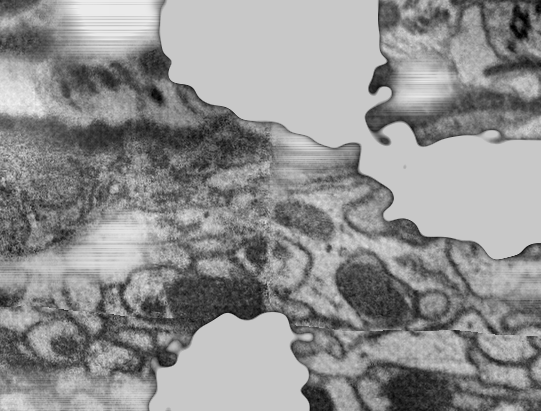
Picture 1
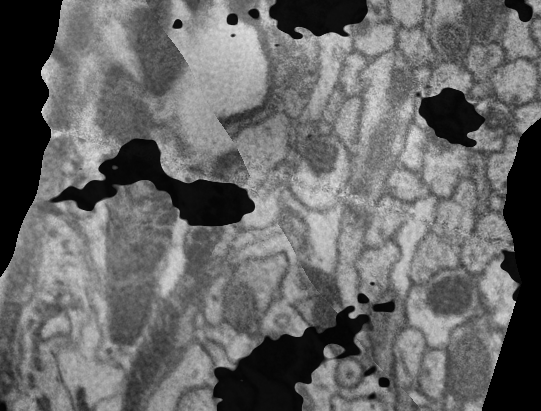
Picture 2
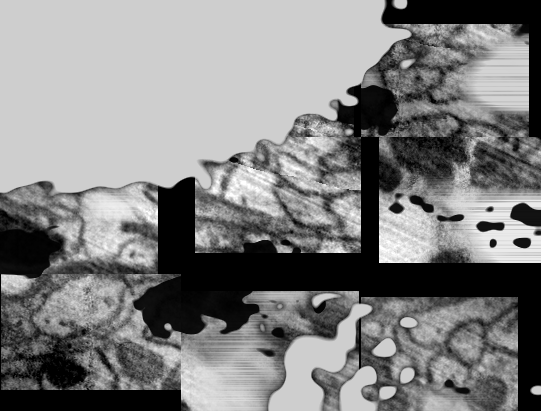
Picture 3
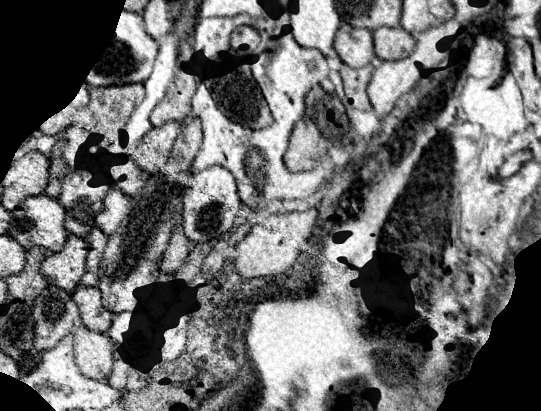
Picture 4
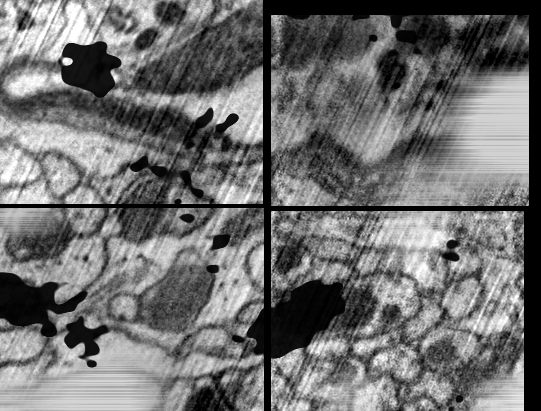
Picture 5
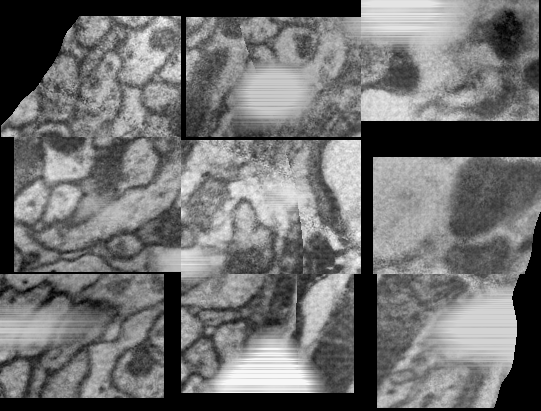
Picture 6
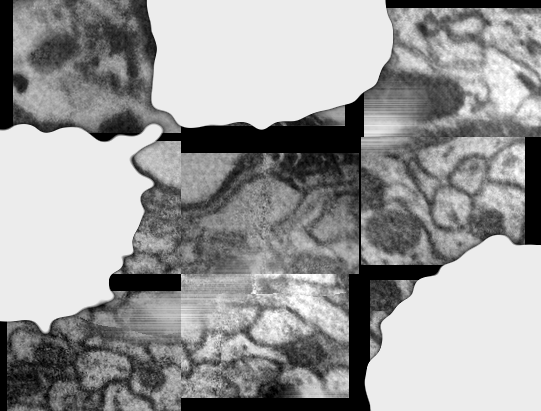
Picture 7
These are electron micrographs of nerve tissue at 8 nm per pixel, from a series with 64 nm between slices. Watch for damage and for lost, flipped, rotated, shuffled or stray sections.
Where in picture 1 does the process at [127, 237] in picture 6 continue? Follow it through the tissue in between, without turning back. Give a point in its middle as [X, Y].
[431, 305]

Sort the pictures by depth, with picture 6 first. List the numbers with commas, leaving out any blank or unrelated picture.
6, 7, 2, 3, 4, 5, 1

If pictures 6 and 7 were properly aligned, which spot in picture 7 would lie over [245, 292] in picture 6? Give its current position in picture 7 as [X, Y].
[393, 163]

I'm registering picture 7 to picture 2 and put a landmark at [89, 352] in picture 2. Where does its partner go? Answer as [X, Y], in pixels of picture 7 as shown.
[472, 71]

